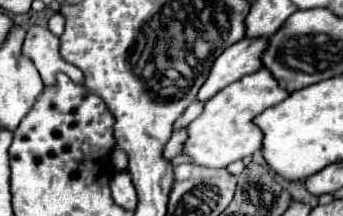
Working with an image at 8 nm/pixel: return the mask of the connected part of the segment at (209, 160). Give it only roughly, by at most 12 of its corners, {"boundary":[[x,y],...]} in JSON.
{"boundary":[[267,68],[229,84],[187,126],[183,154],[225,168],[261,148],[253,118],[289,94]]}

